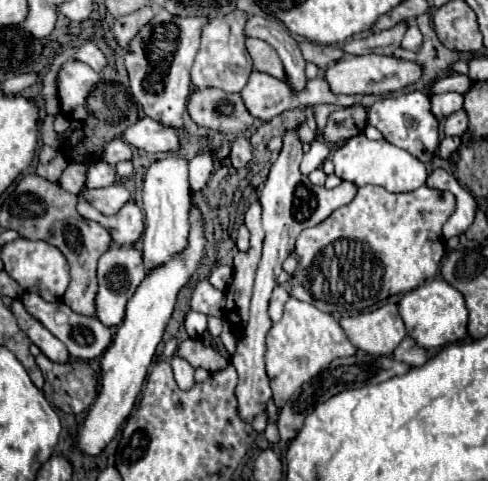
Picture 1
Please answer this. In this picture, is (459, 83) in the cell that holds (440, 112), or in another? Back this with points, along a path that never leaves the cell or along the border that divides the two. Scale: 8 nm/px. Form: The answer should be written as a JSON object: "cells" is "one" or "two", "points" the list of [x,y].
{"cells":"two","points":[[430,95],[435,96],[435,94],[446,94],[449,92],[457,92],[458,94],[464,95]]}

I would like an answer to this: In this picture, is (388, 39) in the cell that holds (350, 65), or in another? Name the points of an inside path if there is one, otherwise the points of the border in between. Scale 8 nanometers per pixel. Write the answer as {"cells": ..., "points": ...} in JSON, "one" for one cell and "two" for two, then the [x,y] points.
{"cells":"two","points":[[344,55],[360,56],[367,54],[378,54],[383,56],[393,56]]}

